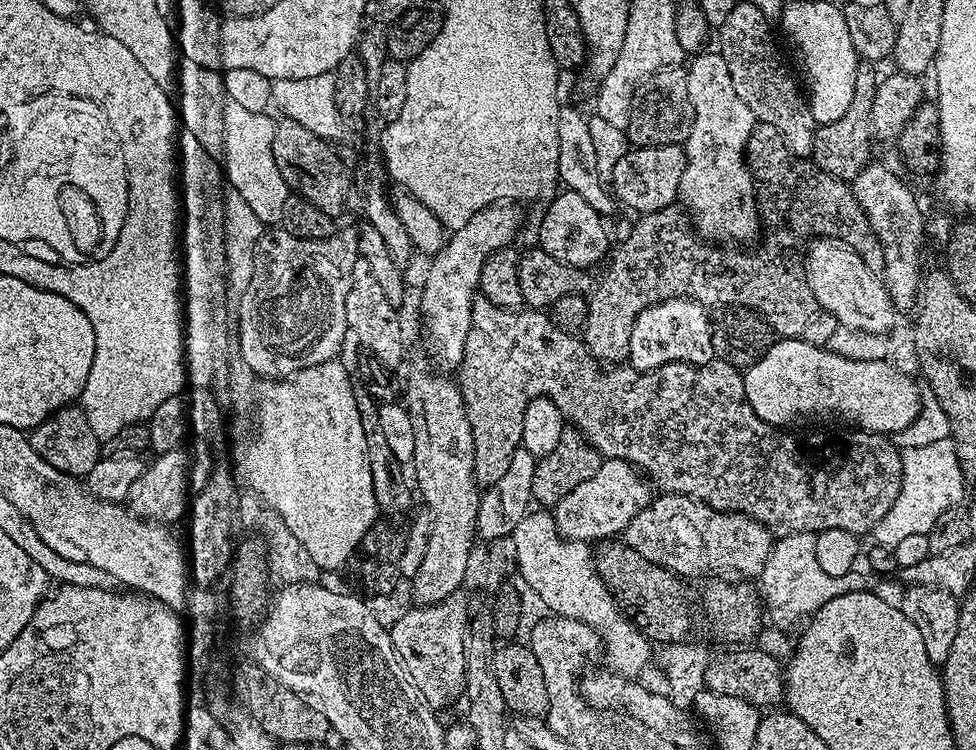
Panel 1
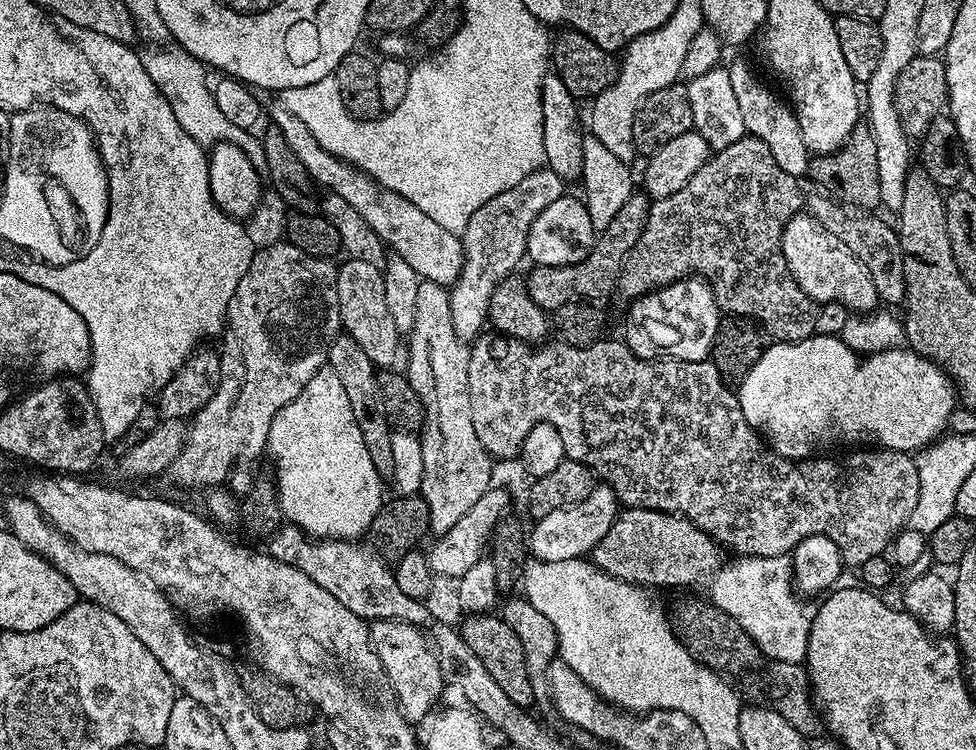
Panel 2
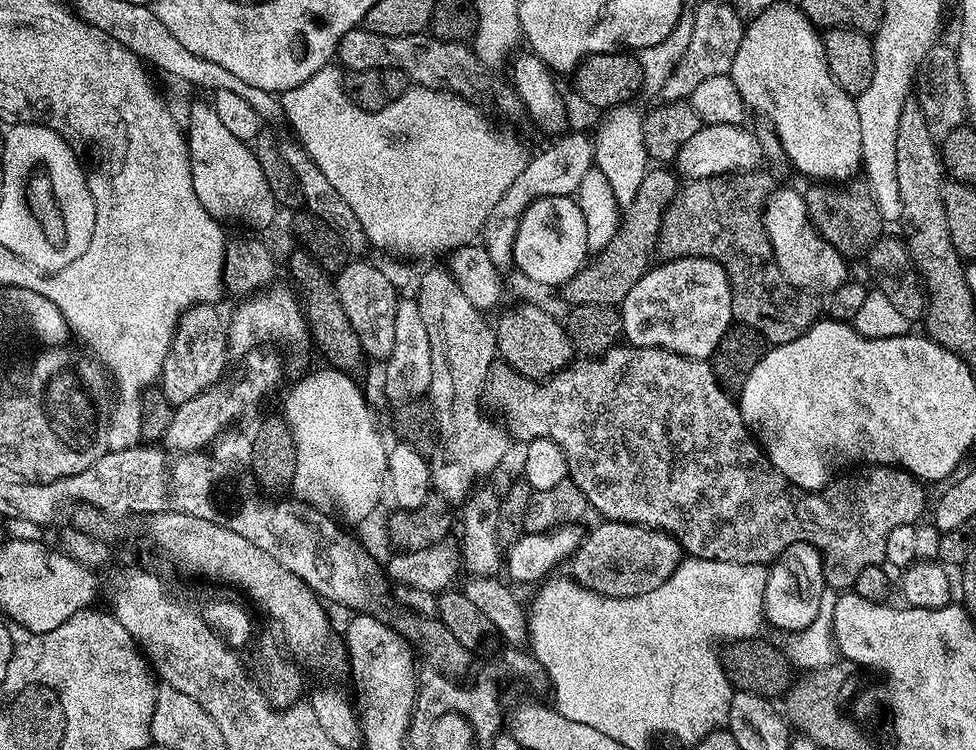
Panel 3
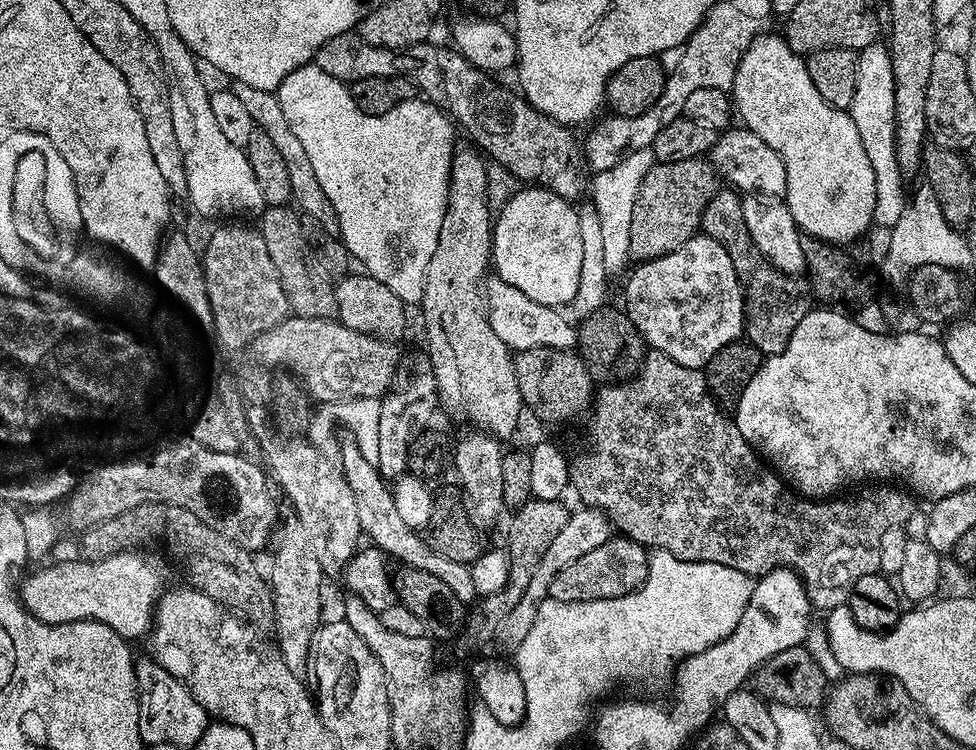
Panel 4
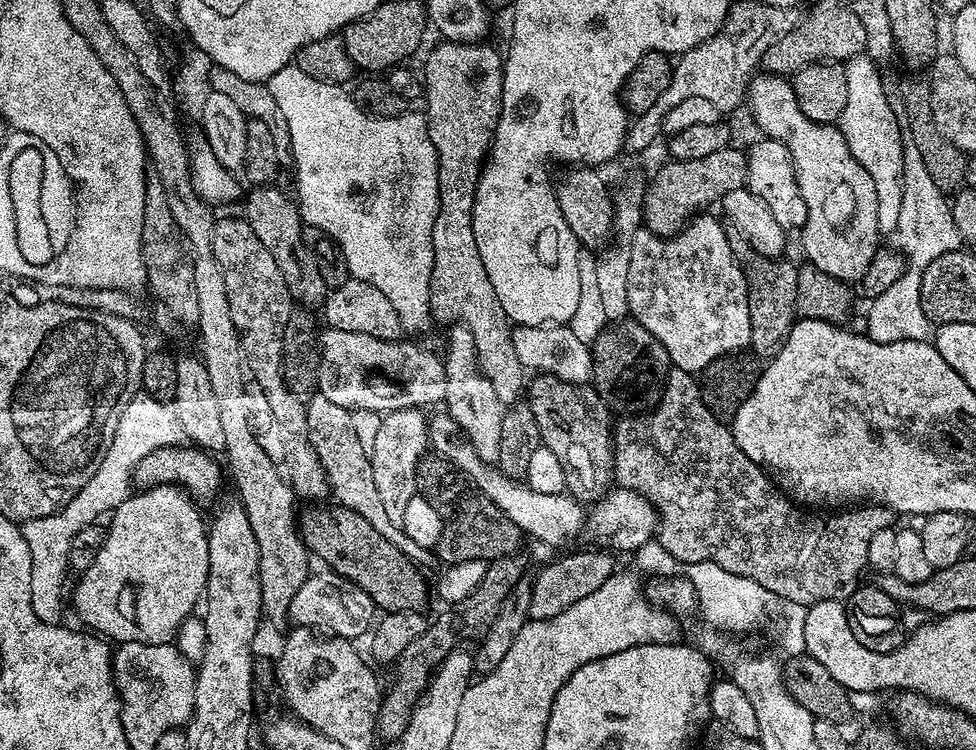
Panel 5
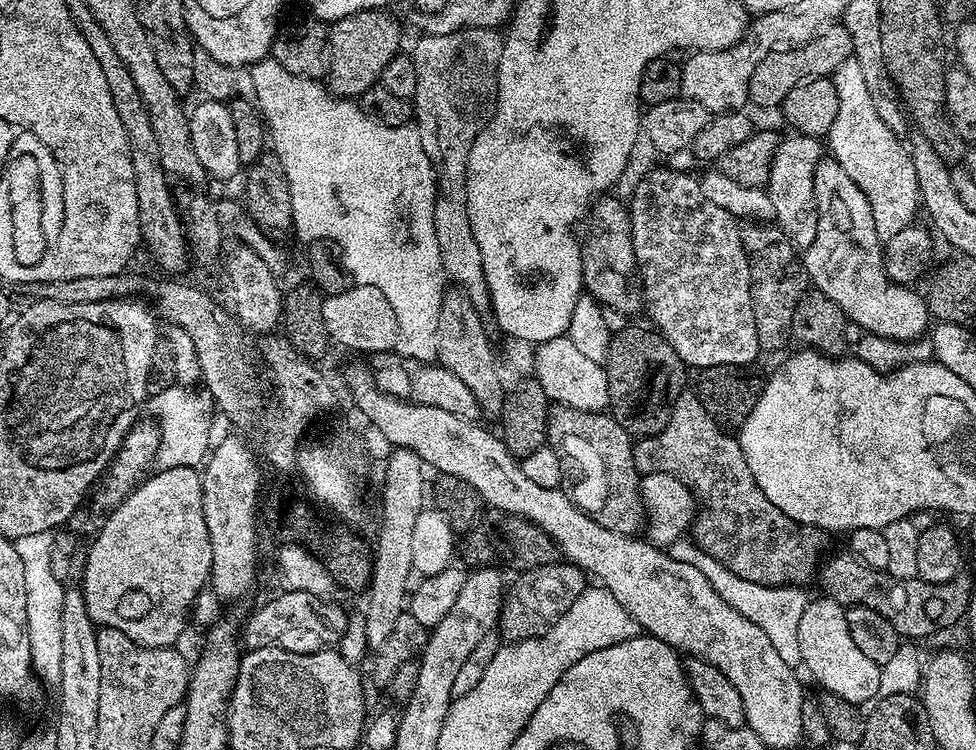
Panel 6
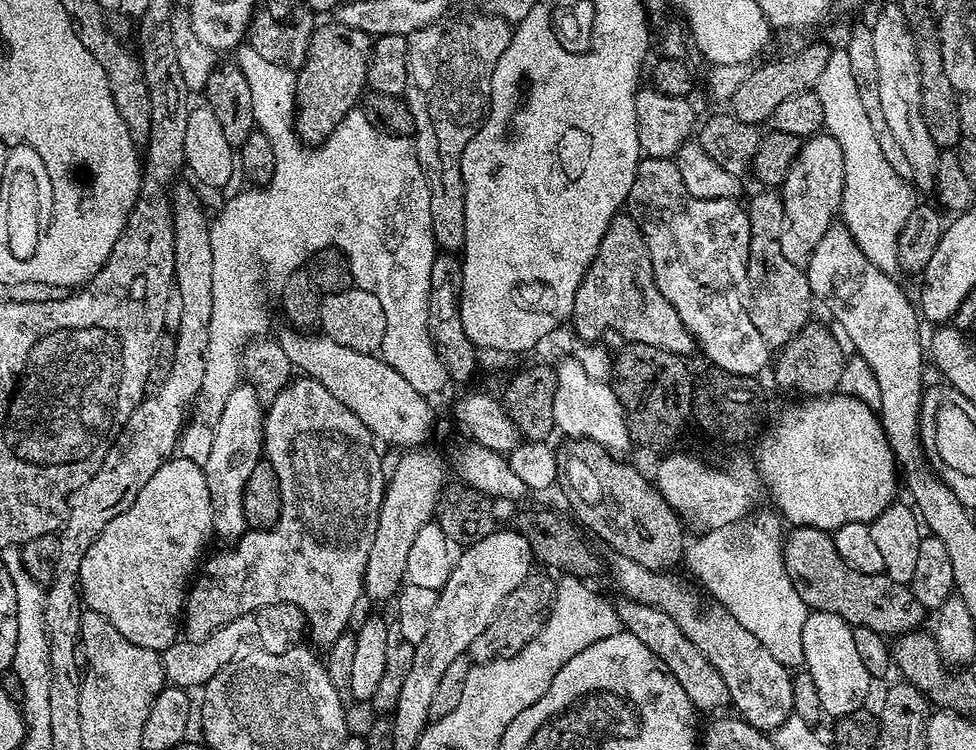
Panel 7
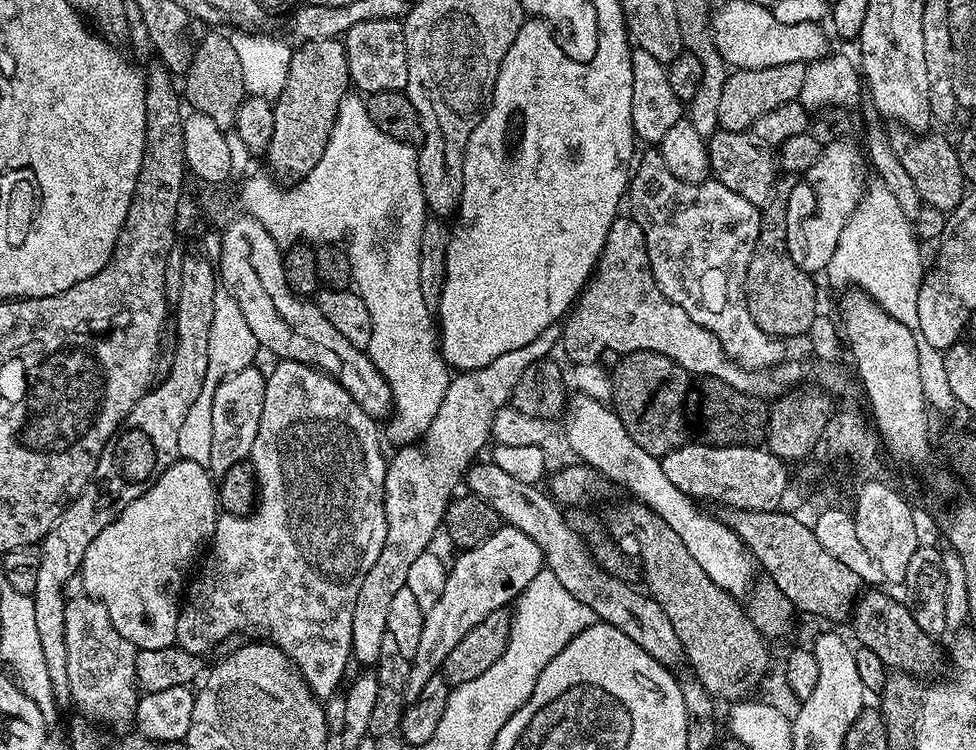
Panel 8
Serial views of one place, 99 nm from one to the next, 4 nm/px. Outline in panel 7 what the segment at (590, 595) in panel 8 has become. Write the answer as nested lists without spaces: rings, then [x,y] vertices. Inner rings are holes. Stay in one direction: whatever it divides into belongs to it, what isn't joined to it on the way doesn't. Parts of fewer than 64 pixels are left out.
[[[627,598],[621,599],[621,601],[615,607],[623,631],[634,634],[634,638],[638,638],[638,642],[644,643],[664,663],[665,670],[674,674],[678,686],[682,686],[682,690],[686,690],[686,698],[690,698],[697,713],[716,711],[719,713],[721,710],[727,709],[730,701],[726,681],[722,678],[722,674],[718,674],[718,670],[714,670],[714,662],[710,662],[710,658],[706,658],[706,654],[702,654],[702,650],[698,650],[698,646],[694,646],[694,642],[690,642],[690,638],[686,638],[686,634],[682,634],[678,622],[674,622],[674,618],[670,618],[670,614],[666,614],[654,606],[646,606]]]

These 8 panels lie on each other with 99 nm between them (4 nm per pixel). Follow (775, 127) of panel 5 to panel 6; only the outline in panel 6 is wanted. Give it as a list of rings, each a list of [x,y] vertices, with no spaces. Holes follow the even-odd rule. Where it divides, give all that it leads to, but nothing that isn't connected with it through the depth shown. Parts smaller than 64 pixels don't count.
[[[824,158],[814,170],[812,196],[816,199],[816,233],[814,242],[802,252],[802,268],[811,287],[826,294],[865,333],[895,342],[918,339],[930,324],[927,299],[911,292],[911,287],[888,280],[883,269],[882,242],[874,230],[866,194],[836,160]]]

